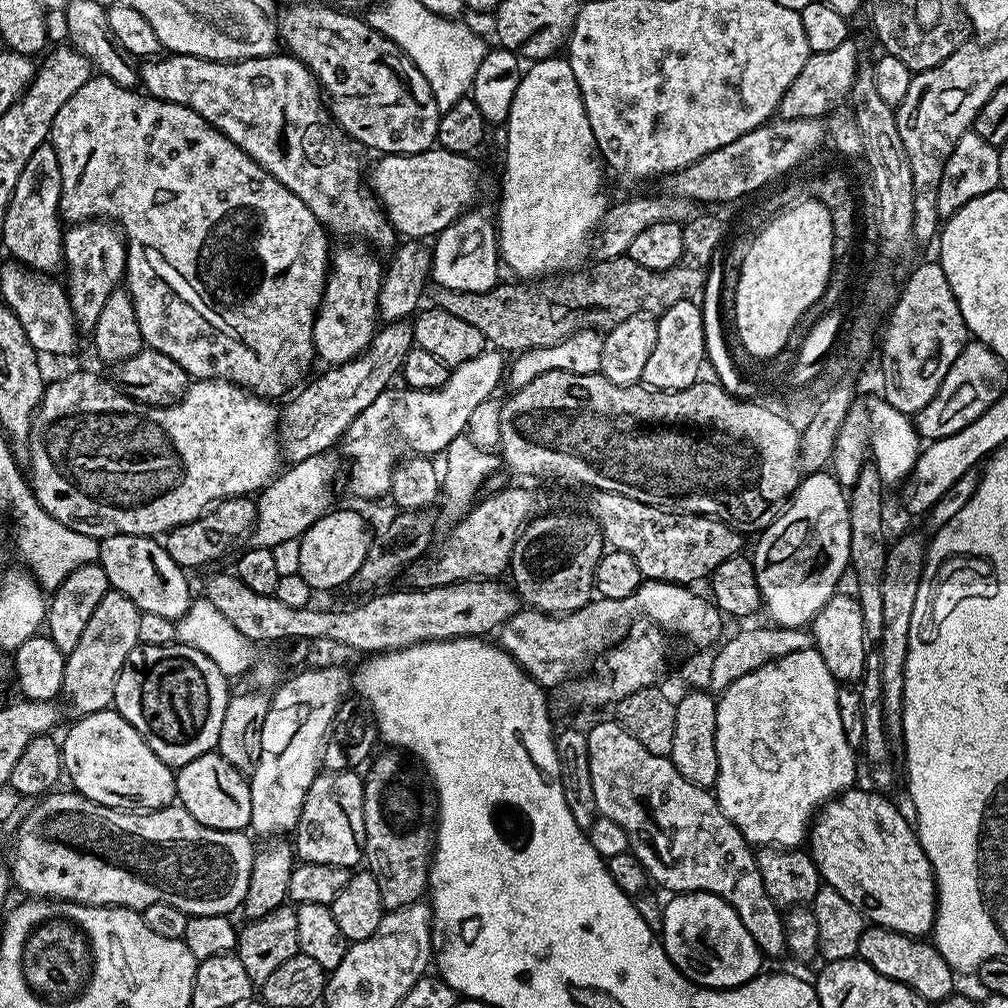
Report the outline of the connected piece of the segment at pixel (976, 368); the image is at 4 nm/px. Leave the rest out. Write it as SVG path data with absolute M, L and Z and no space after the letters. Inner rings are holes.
M968 342L961 347L960 353L942 370L942 378L930 390L930 394L918 405L907 409L907 420L904 420L907 431L918 442L937 440L950 430L958 430L965 422L970 422L976 414L996 396L1002 387L1000 381L1002 369L987 350L975 342Z

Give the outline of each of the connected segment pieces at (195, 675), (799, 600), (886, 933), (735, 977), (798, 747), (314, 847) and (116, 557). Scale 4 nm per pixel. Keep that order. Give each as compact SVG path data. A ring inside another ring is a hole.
M173 642L166 646L146 646L139 643L134 650L130 650L128 661L118 674L114 708L122 718L126 718L126 722L130 722L130 726L134 726L134 730L138 730L138 734L142 734L142 738L148 743L150 750L154 750L154 754L158 754L158 758L162 758L164 764L173 770L178 770L182 766L186 766L186 762L194 762L194 758L213 751L219 745L222 734L222 718L226 718L226 706L230 699L228 684L230 684L229 677L224 676L222 670L218 670L218 666L214 666L214 662L210 662L210 658L206 658L206 654L202 654L202 650L194 650L179 642Z
M827 471L815 472L803 477L793 487L782 514L769 528L759 533L754 555L756 585L760 591L763 611L778 628L803 629L832 596L837 595L840 579L846 576L850 565L850 525L846 522L846 506L841 486Z
M879 926L865 927L862 938L858 942L856 956L866 961L878 974L890 978L894 982L907 984L921 998L929 1002L944 1000L953 995L952 976L954 969L948 965L946 958L937 950L935 943L923 944L923 939L907 936L901 932L891 932L888 928Z
M686 892L671 899L664 906L662 943L683 976L703 988L737 988L761 975L760 947L726 901L712 892Z
M815 647L807 648L806 650L798 650L792 654L786 654L781 657L780 660L771 660L766 662L762 666L758 666L754 670L750 670L748 674L742 674L740 678L735 680L730 687L723 689L719 693L718 699L716 700L716 750L718 752L718 776L716 778L716 787L714 789L714 795L718 806L722 810L722 814L726 814L726 818L730 818L730 822L734 822L734 826L738 826L738 830L748 839L749 845L752 846L775 846L777 848L800 848L801 845L809 839L810 829L814 823L814 817L821 808L824 807L828 801L839 796L840 793L848 791L849 788L853 787L857 783L856 780L856 760L858 764L857 753L850 746L850 742L846 742L846 734L842 731L842 718L838 715L838 694L836 693L838 682L830 674L830 670L826 670L826 662L822 662L822 654L816 652Z
M324 770L317 774L310 790L306 790L306 802L302 802L302 814L294 829L295 836L294 856L297 861L355 869L363 861L366 838L364 781L361 773L356 770Z
M118 534L117 536L107 536L100 541L100 559L98 561L102 570L106 570L106 578L109 585L115 591L126 594L130 602L134 602L140 607L141 612L150 614L162 614L162 618L170 618L173 622L180 620L188 612L188 607L194 602L194 595L188 589L188 580L185 569L170 558L170 554L165 550L163 543L159 539L150 536L131 536L130 534Z

